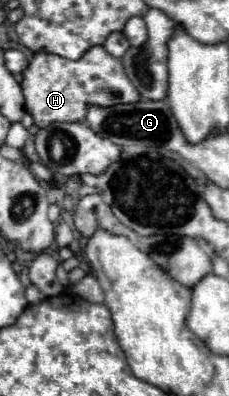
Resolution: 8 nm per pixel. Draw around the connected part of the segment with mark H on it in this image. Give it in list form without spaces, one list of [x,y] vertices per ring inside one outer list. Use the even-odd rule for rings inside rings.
[[[101,45],[91,47],[79,61],[51,53],[35,53],[29,67],[23,71],[21,89],[25,95],[25,109],[31,113],[37,127],[47,127],[57,121],[81,121],[87,103],[111,107],[139,101],[139,91],[127,79],[121,61],[111,57]]]

